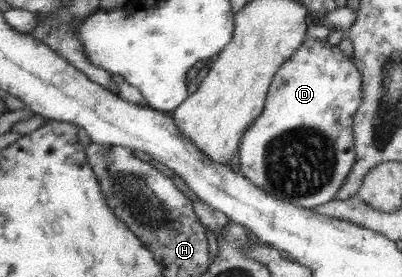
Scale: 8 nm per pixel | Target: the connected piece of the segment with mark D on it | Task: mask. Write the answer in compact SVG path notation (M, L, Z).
M306 37L302 42L301 49L297 51L273 76L273 82L269 86L268 96L265 98L265 110L260 119L256 119L256 123L246 131L241 146L239 147L239 172L245 175L250 182L258 184L262 190L269 191L276 198L284 199L290 204L302 208L312 208L321 204L326 204L334 200L341 186L344 184L344 176L348 178L352 167L357 159L355 151L354 135L352 133L352 123L354 123L354 114L363 101L363 78L358 66L354 65L353 59L348 59L340 50L339 46L330 46L327 39L315 39L314 37Z

